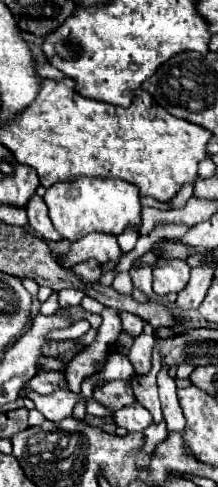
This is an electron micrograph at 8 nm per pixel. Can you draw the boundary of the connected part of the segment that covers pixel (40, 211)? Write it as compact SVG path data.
M33 196L27 206L27 218L29 218L29 226L31 230L35 230L37 236L41 236L43 240L61 240L61 236L57 234L57 230L53 228L51 220L49 220L49 214L47 214L47 206L43 202L41 196Z

